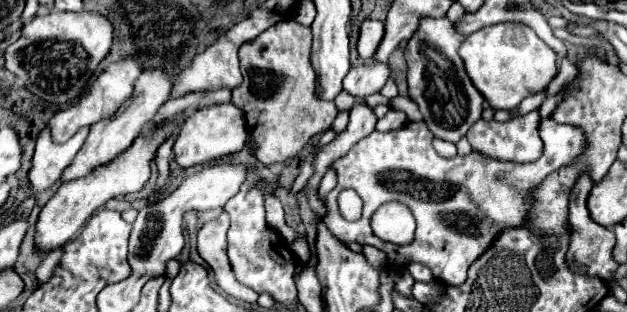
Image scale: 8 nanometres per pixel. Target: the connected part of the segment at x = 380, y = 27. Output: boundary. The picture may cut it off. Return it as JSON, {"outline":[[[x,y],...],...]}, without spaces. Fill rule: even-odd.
{"outline":[[[366,19],[360,25],[360,37],[358,37],[358,53],[364,61],[374,61],[376,47],[380,45],[384,37],[384,23],[382,21],[370,21]]]}

